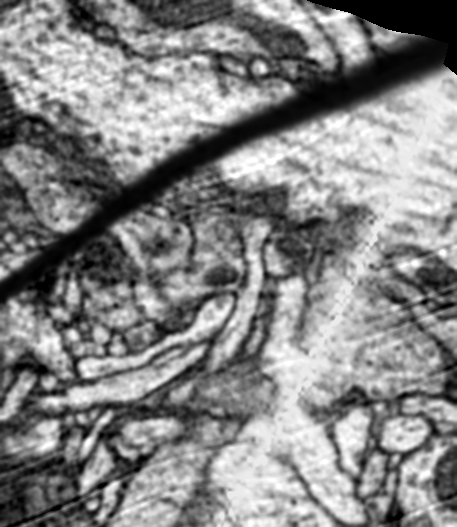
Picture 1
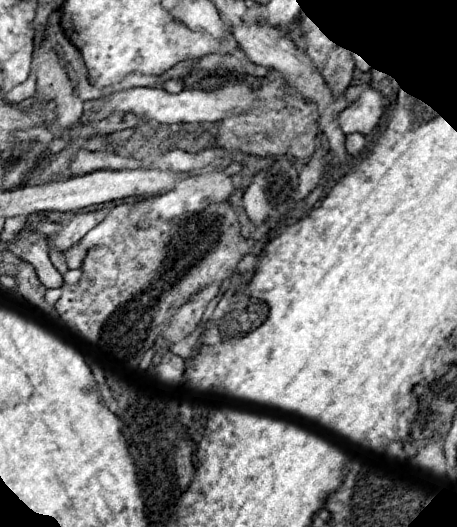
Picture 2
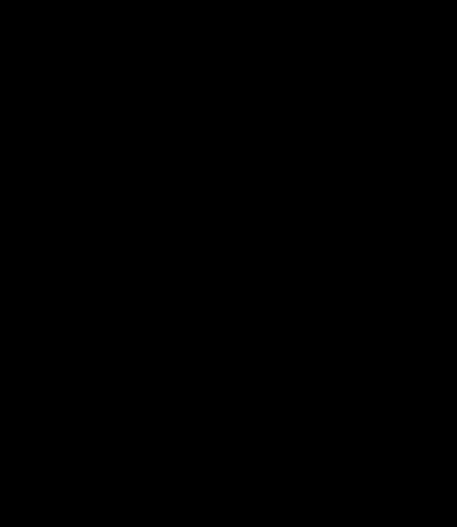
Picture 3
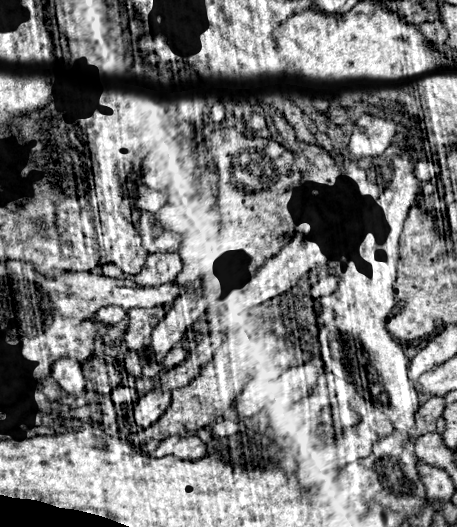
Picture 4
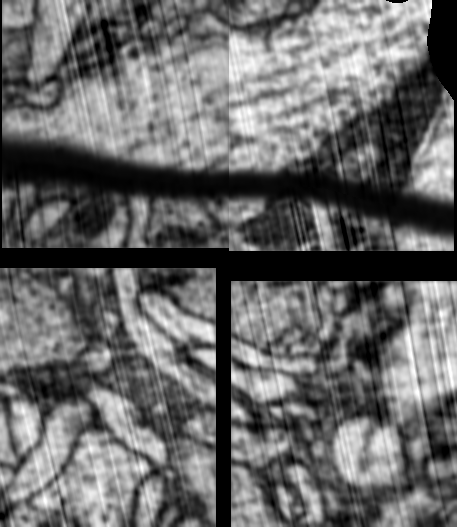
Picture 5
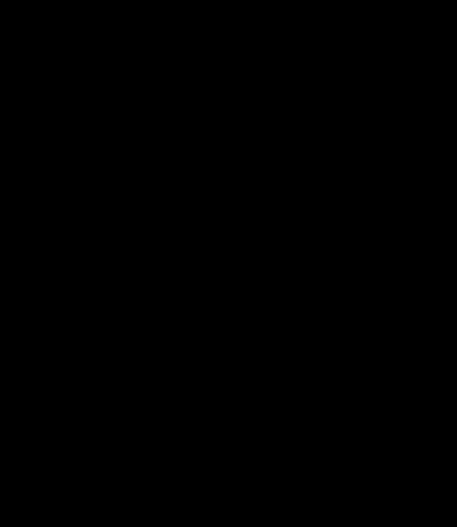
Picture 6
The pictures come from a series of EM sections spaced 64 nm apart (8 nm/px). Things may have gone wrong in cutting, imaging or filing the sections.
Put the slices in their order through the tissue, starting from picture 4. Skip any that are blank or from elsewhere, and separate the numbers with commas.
4, 1, 5, 2

